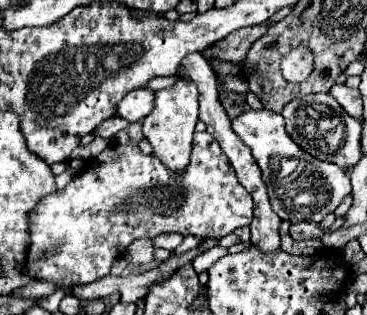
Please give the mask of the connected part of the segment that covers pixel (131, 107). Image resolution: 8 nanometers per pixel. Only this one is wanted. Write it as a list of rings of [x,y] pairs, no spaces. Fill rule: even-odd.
[[[137,88],[135,92],[129,92],[117,106],[117,116],[135,122],[143,120],[143,116],[151,114],[151,108],[155,108],[155,92],[149,88]]]

